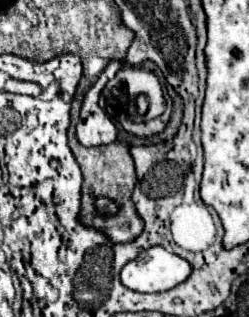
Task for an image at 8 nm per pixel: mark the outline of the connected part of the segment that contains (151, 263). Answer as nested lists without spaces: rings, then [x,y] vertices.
[[[156,245],[124,265],[122,285],[138,293],[158,293],[180,285],[190,273],[192,265],[186,259]]]

